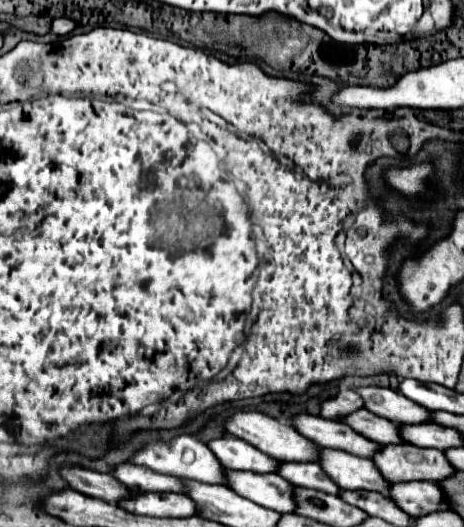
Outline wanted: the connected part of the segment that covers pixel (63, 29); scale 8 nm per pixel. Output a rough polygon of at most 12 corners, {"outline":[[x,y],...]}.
{"outline":[[56,18],[52,32],[64,36],[76,26],[74,20]]}

